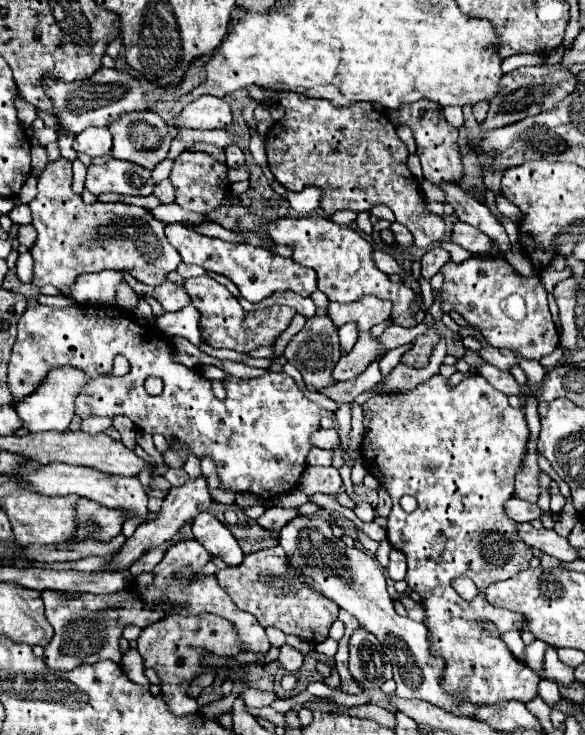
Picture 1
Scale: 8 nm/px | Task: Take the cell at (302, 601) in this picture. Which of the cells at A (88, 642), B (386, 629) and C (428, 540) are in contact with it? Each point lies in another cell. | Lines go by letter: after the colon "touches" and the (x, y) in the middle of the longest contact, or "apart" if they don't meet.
A: touches (236, 604)
B: touches (303, 577)
C: apart

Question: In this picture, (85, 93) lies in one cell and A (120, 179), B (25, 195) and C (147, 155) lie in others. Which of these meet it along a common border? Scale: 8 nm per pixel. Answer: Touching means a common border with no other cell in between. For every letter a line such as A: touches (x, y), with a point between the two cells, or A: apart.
A: apart
B: apart
C: touches (127, 112)

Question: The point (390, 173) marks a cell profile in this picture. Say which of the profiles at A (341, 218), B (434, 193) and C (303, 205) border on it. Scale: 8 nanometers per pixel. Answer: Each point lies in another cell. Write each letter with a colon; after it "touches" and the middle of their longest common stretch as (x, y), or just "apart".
A: touches (344, 209)
B: touches (422, 192)
C: touches (305, 187)

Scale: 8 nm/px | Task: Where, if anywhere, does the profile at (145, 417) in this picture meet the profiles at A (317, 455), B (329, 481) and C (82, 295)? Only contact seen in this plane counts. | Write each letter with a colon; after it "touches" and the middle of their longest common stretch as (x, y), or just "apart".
A: touches (307, 455)
B: touches (300, 476)
C: touches (95, 305)

